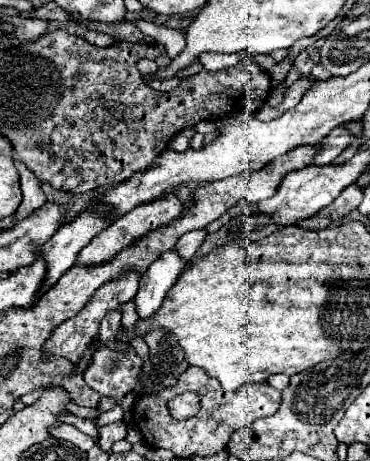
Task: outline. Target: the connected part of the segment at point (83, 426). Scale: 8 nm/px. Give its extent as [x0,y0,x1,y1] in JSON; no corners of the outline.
[61,414,98,437]

